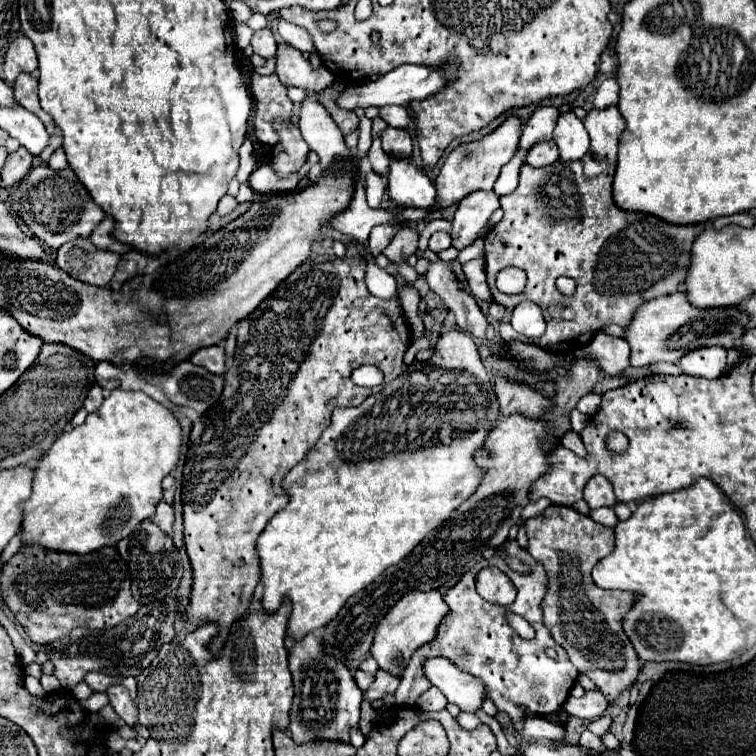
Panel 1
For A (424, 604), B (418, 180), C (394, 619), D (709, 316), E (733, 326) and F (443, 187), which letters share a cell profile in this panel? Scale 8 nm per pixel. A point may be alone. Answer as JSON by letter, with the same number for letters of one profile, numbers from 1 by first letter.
{"A":1,"B":2,"C":1,"D":3,"E":3,"F":4}

